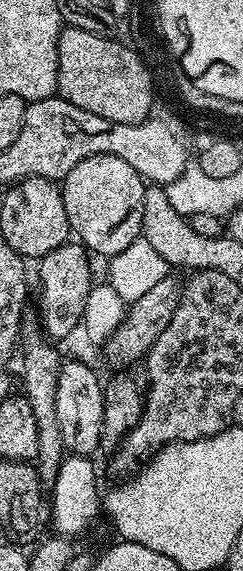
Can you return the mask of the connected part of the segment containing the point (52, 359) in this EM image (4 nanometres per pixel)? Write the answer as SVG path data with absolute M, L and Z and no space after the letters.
M25 316L22 321L22 349L24 345L24 396L34 411L34 419L38 422L38 455L34 462L36 473L41 482L55 481L61 463L64 462L66 450L62 439L62 430L58 428L58 406L54 403L54 395L58 391L58 375L62 364L62 356L55 349L53 342L41 333L42 326L35 316Z

